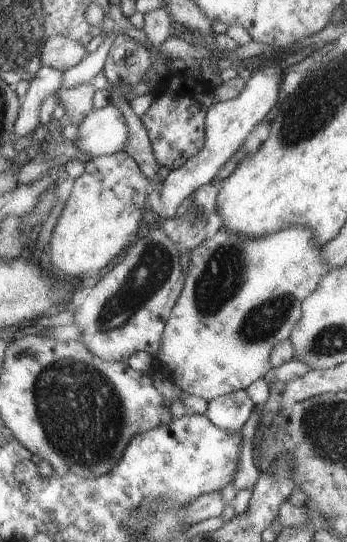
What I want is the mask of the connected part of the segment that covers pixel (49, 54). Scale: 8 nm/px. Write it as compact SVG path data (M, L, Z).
M56 35L46 39L42 47L41 66L48 66L56 71L64 72L77 65L86 56L84 45Z

